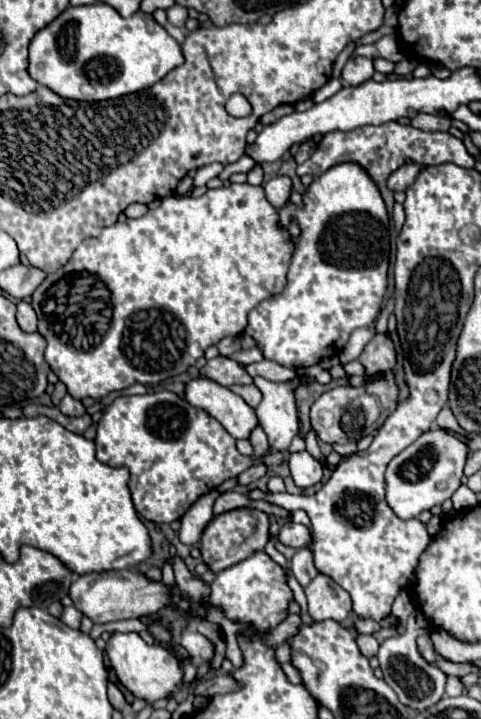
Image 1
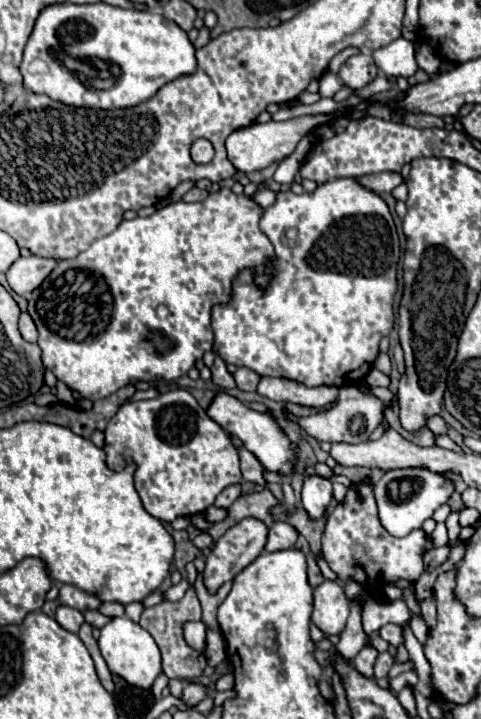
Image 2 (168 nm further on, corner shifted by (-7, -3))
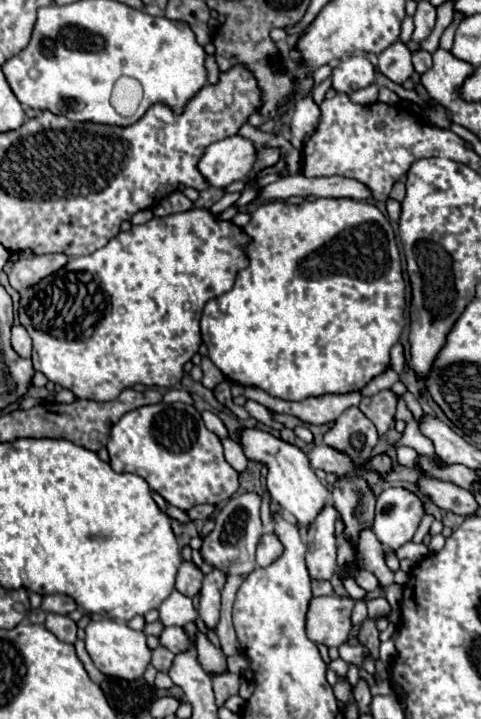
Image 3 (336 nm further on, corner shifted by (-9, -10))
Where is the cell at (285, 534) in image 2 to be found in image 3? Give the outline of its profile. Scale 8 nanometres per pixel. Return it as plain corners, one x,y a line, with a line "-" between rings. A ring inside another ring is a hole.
270,533
270,535
262,535
258,551
256,551
256,561
260,567
268,567
270,563
274,563
280,555
284,553
284,545
280,543
278,535

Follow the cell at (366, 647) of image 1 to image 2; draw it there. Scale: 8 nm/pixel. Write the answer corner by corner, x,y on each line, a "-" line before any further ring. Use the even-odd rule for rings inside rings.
364,646
364,648
356,654
356,658
354,658
354,668
356,668
356,672
360,672
360,674
366,676
366,678
374,678
372,668
374,668
376,656
378,656
376,648
372,648
372,646

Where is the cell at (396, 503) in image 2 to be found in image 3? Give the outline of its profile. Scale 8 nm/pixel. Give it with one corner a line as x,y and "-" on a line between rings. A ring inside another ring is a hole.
388,487
376,497
372,529
384,549
398,549
412,541
424,515
426,507
418,493
404,487

